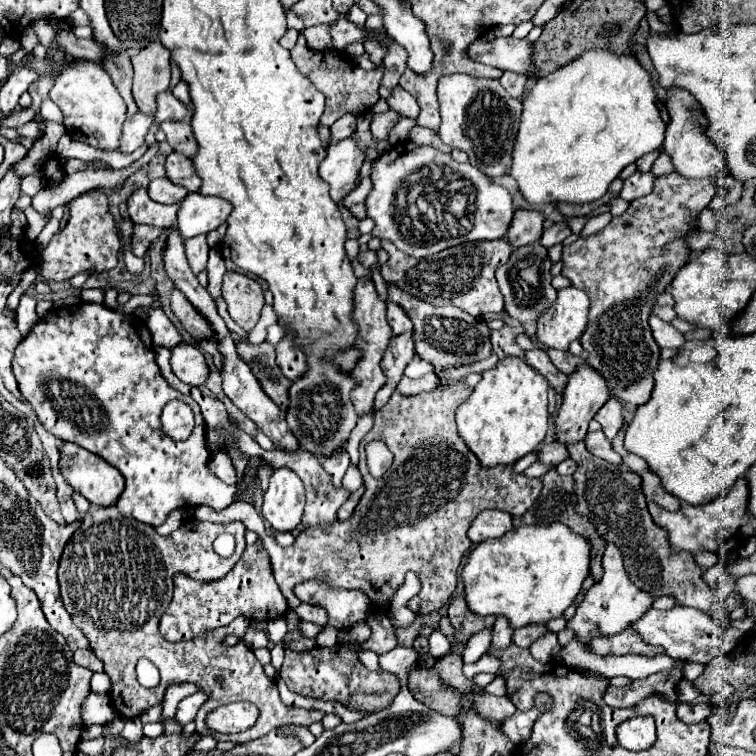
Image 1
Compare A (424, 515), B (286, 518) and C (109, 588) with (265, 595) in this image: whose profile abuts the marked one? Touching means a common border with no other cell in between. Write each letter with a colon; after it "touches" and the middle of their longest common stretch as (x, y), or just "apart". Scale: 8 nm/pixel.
A: touches (274, 577)
B: apart
C: touches (200, 581)

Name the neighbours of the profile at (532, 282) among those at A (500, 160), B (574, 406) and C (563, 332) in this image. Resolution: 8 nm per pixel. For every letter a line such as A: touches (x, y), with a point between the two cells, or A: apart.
A: apart
B: apart
C: touches (549, 306)

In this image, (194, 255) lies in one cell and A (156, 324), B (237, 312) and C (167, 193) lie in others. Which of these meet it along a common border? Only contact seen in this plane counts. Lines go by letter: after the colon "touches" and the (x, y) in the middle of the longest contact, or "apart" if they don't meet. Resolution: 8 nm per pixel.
A: apart
B: apart
C: apart

